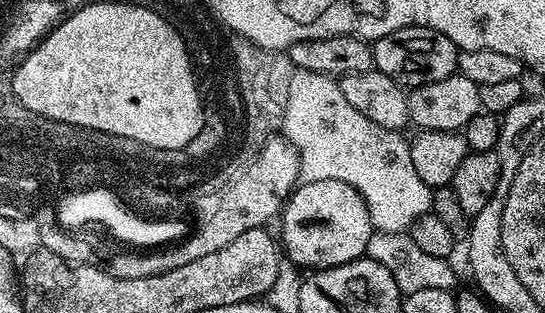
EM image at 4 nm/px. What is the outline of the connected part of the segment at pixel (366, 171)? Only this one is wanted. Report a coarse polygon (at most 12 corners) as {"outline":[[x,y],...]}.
{"outline":[[318,83],[303,180],[364,196],[375,232],[407,234],[434,190],[409,142]]}

